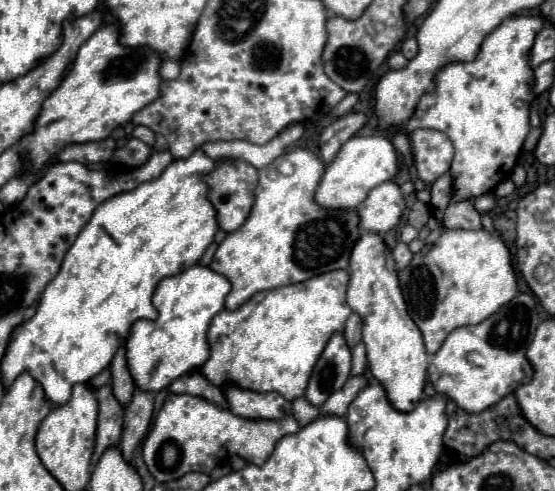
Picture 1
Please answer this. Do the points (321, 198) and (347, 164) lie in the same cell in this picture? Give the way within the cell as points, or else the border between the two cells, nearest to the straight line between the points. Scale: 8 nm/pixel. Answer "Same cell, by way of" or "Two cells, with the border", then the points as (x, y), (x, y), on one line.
Same cell, by way of (326, 183)

